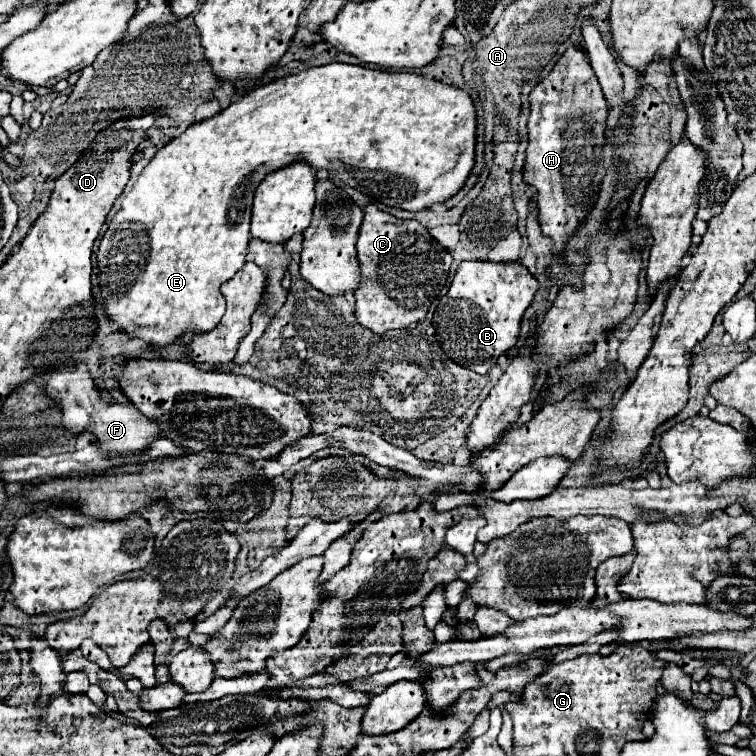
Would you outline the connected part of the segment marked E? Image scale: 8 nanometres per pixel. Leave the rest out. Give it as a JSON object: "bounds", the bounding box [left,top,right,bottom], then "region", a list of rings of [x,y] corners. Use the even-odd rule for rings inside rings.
{"bounds":[96,64,476,348],"region":[[[326,64],[326,66],[316,66],[310,70],[302,70],[298,74],[280,78],[270,84],[262,84],[238,100],[234,100],[226,110],[220,114],[196,122],[188,126],[178,138],[170,140],[164,148],[156,152],[156,156],[148,162],[132,190],[124,196],[120,210],[116,216],[110,220],[108,230],[100,242],[96,260],[98,260],[98,286],[102,294],[102,304],[108,314],[108,318],[120,326],[124,334],[130,338],[140,338],[148,346],[164,348],[168,344],[174,344],[182,334],[200,334],[200,332],[210,332],[216,328],[220,318],[224,316],[226,302],[224,296],[220,294],[220,286],[228,282],[242,266],[246,264],[246,248],[250,242],[250,212],[252,212],[252,198],[254,190],[264,180],[270,172],[280,170],[296,160],[306,160],[314,168],[324,168],[338,180],[346,182],[348,186],[360,190],[362,194],[386,204],[394,206],[400,210],[426,210],[432,204],[442,204],[448,198],[452,198],[468,180],[472,166],[474,166],[474,146],[476,146],[476,110],[472,104],[472,98],[468,92],[442,84],[434,78],[420,76],[414,72],[388,72],[388,70],[372,70],[366,66],[352,66],[352,64]]]}

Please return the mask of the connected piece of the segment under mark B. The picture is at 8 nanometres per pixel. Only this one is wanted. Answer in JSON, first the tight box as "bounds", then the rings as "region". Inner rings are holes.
{"bounds":[434,262,538,374],"region":[[[462,262],[454,274],[450,290],[434,312],[436,338],[442,350],[456,364],[488,374],[498,356],[512,350],[520,338],[520,322],[526,308],[534,302],[538,280],[520,262]]]}

